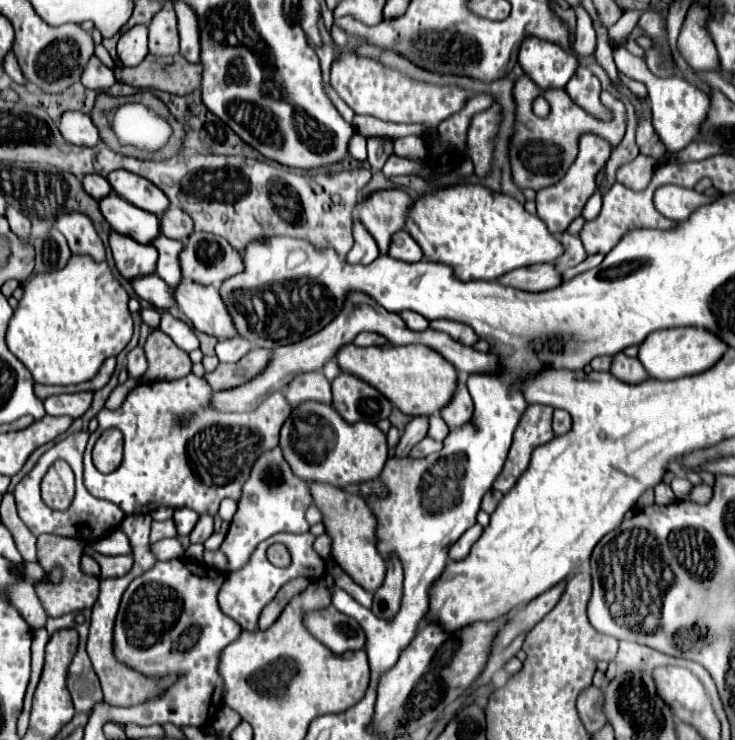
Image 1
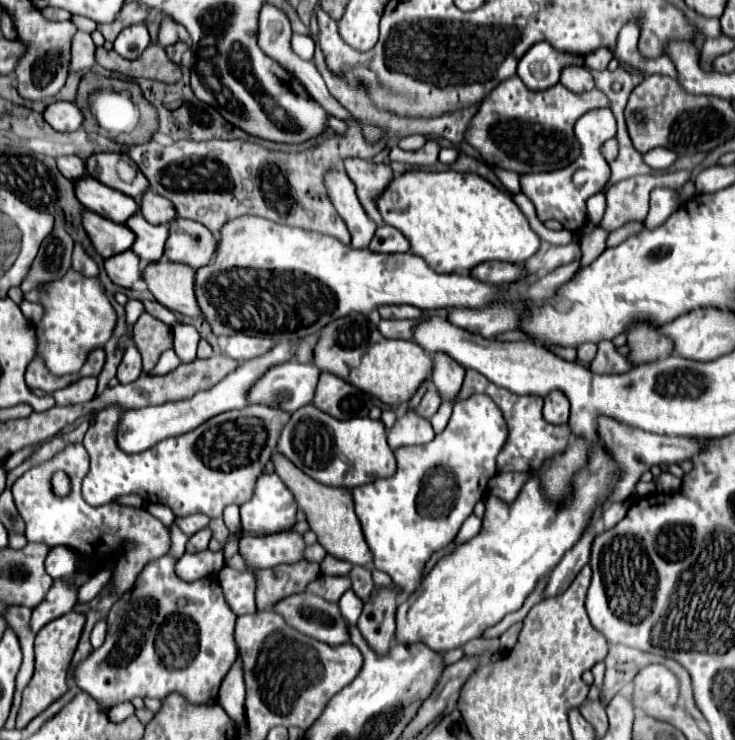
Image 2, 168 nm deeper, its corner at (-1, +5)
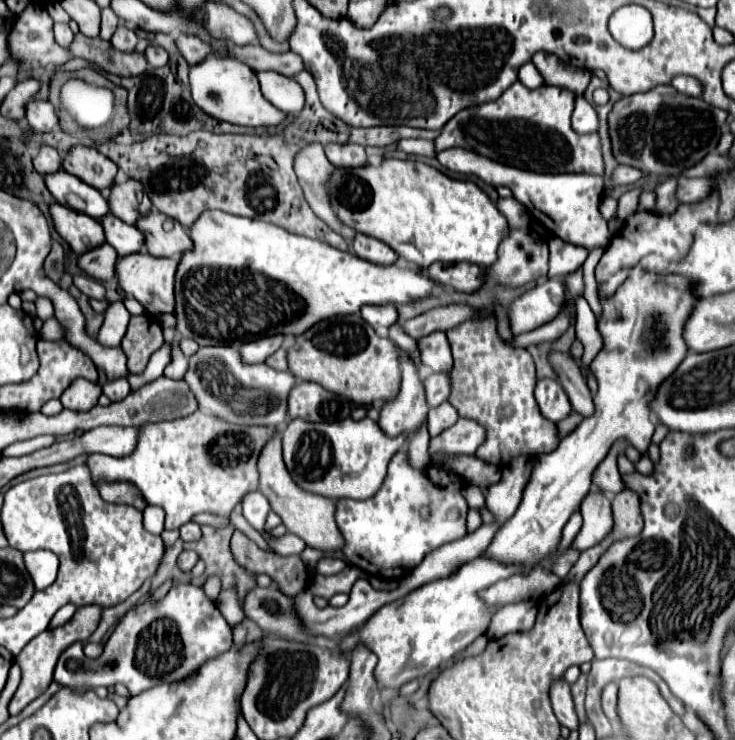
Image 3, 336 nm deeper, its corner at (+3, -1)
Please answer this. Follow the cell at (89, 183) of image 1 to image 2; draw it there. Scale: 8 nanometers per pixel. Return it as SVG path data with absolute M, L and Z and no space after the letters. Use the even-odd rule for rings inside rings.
M68 155L68 157L58 157L56 159L56 165L60 169L60 173L64 177L68 177L70 181L76 181L78 177L86 175L86 169L84 169L84 161L76 155Z

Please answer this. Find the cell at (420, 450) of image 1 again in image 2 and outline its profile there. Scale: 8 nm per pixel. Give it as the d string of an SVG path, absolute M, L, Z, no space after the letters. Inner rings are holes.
M406 409L398 415L394 427L388 431L388 445L392 449L404 445L424 445L434 439L434 429L428 419L420 417L414 409Z

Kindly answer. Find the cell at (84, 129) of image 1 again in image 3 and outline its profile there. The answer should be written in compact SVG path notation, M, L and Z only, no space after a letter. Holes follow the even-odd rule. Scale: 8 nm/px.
M34 101L28 105L26 119L36 133L50 133L60 127L60 119L48 101Z

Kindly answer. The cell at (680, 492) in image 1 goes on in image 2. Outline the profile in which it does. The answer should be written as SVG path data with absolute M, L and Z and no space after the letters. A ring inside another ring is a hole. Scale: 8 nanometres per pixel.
M662 471L656 479L654 479L654 485L660 493L674 493L678 487L680 487L680 479L670 475L668 471Z

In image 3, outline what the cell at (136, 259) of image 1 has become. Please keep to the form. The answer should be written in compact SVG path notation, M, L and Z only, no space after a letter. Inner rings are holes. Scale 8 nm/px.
M54 203L52 219L54 219L56 231L70 243L70 247L78 255L106 243L102 223L88 215L80 215L78 211L72 211L70 207Z

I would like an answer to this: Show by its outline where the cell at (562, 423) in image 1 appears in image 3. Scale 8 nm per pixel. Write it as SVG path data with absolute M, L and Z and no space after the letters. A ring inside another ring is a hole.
M538 379L536 403L540 407L540 413L552 423L566 419L572 413L572 405L568 403L568 395L564 393L562 385L552 379Z

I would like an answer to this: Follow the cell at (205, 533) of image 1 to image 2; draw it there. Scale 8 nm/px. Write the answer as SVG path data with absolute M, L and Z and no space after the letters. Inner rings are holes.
M202 529L198 531L196 535L192 535L186 543L186 553L198 553L198 551L204 551L208 547L208 541L210 541L210 529Z

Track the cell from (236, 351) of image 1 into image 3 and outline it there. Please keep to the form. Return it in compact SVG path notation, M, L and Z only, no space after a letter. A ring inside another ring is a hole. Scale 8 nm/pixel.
M274 335L268 339L258 339L252 343L246 343L240 347L240 357L246 365L254 365L254 363L264 363L276 349L282 347L284 337L282 335Z

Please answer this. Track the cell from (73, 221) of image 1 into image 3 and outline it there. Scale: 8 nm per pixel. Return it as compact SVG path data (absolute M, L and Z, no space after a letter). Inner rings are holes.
M74 275L74 285L88 297L94 299L104 299L104 287L100 281L88 277L88 275Z

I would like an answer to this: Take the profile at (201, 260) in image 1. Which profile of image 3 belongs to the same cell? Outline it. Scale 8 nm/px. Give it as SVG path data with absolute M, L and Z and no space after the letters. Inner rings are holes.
M152 211L148 217L140 219L140 223L136 223L140 227L140 231L146 233L146 249L150 255L154 257L172 257L172 259L180 259L186 251L194 249L194 243L188 235L188 231L172 221L172 229L166 231L164 229L166 223L166 215Z

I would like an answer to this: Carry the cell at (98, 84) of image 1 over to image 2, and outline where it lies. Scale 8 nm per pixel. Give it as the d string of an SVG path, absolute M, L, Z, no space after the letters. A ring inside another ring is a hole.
M78 31L76 37L72 37L72 61L70 61L70 69L74 69L74 71L90 69L96 63L94 51L96 51L96 45L94 45L90 33Z

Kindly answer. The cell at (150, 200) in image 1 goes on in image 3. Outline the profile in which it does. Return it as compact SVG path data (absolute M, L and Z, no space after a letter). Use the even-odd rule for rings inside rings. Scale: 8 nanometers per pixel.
M74 147L64 159L64 171L76 175L84 183L96 187L98 191L112 189L118 173L118 165L106 155L98 153L94 147Z

